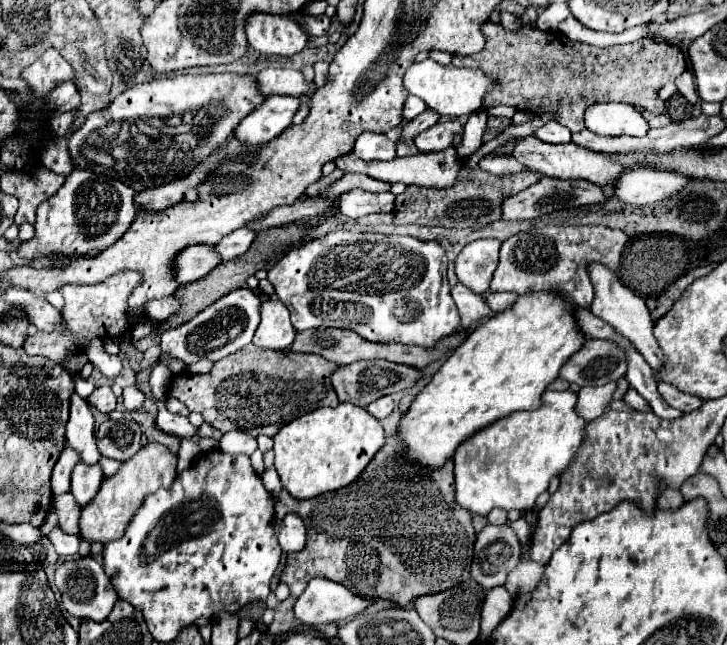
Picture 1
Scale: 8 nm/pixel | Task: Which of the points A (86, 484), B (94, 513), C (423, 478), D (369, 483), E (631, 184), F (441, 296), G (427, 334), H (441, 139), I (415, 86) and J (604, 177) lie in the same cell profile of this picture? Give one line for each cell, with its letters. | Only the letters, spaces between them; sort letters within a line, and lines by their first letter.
A
B
C D
E
F G
H
I
J

